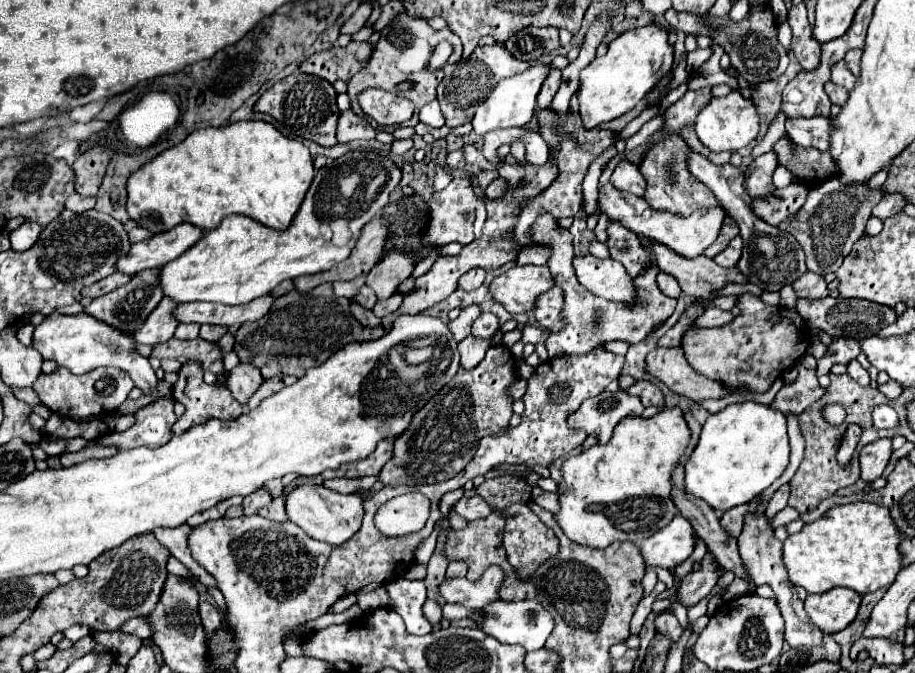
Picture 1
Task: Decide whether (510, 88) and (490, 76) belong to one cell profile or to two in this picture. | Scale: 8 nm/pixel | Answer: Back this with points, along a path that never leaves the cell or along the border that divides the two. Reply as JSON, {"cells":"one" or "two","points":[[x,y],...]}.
{"cells":"two","points":[[471,124],[476,108],[489,97],[493,89],[496,89],[497,83],[506,78],[524,73],[529,69],[530,64]]}

